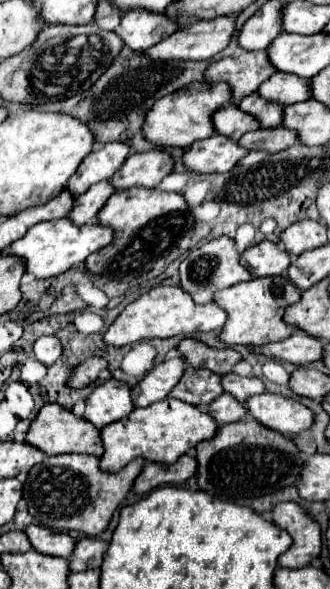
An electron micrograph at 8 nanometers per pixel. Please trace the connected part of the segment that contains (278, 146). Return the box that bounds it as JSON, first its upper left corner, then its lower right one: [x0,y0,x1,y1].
[238,127,296,153]

